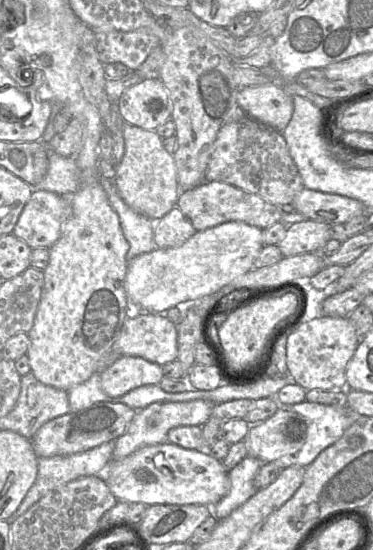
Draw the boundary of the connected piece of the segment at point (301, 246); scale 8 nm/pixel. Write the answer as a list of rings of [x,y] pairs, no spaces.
[[[306,219],[286,227],[284,238],[277,243],[283,257],[311,253],[329,239],[329,225]]]

